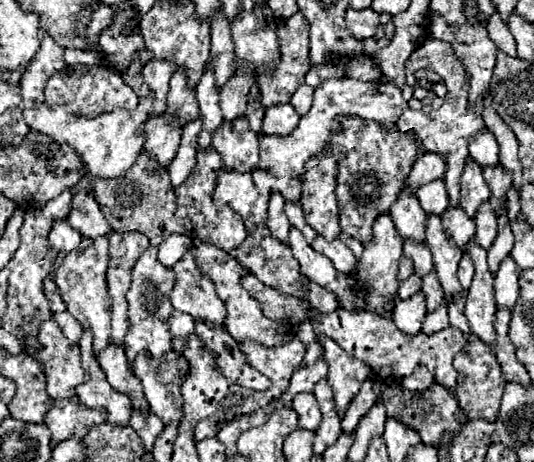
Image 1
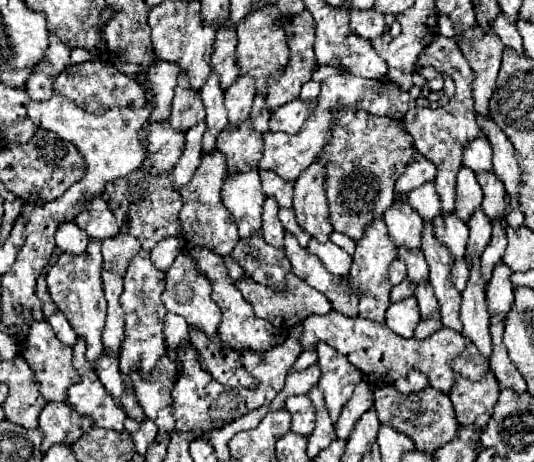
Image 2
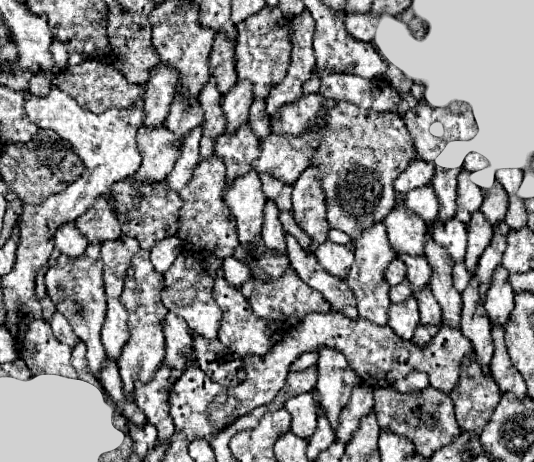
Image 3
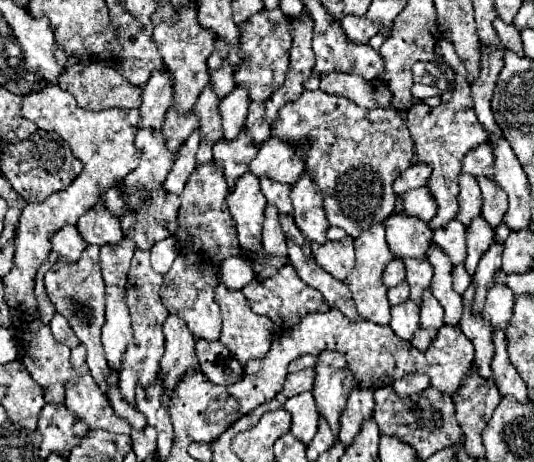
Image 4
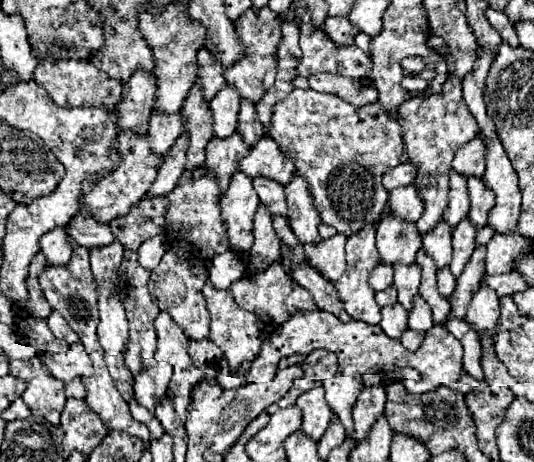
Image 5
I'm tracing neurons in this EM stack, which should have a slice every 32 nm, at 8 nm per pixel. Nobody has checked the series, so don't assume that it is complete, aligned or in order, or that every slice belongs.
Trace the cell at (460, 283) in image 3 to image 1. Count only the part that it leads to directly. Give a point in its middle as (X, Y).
(466, 272)

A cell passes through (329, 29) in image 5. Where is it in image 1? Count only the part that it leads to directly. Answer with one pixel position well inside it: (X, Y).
(363, 24)

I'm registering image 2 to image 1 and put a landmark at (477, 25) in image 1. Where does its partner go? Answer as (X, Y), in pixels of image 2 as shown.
(484, 23)

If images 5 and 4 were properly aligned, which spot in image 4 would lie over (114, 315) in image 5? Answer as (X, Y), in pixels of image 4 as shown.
(121, 319)

